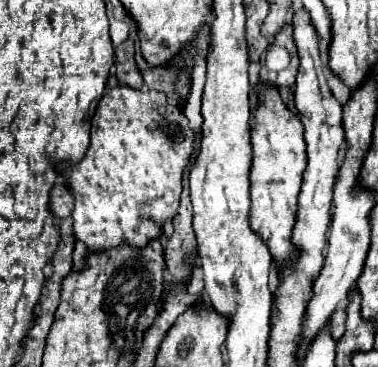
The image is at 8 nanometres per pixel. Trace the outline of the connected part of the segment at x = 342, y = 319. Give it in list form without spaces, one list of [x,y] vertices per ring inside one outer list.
[[[337,309],[333,315],[331,315],[331,333],[335,339],[341,339],[343,333],[345,333],[346,327],[346,313],[345,309]]]

